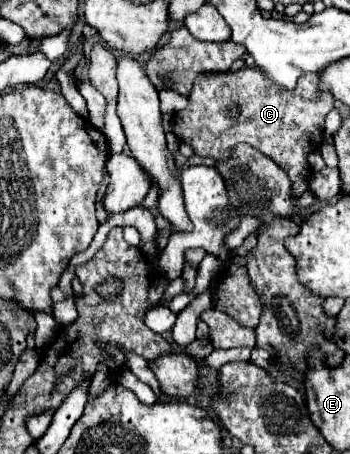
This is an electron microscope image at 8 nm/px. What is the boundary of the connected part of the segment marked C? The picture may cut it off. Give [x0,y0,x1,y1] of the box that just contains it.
[174,65,334,197]

